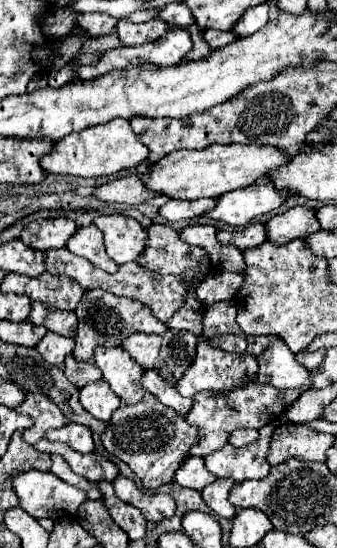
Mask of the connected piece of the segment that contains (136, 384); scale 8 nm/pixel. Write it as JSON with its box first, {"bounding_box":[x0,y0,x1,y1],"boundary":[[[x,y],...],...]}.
{"bounding_box":[94,346,144,404],"boundary":[[[98,346],[98,350],[94,350],[94,360],[112,392],[116,392],[124,404],[136,404],[144,396],[140,384],[144,370],[130,358],[130,354],[126,354],[126,350]]]}

